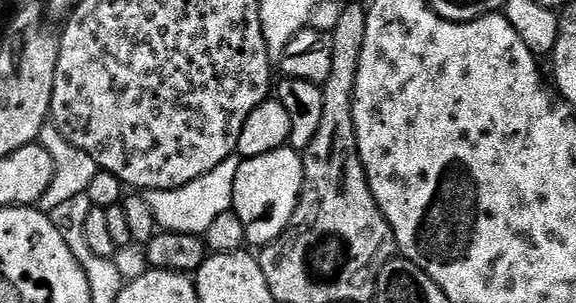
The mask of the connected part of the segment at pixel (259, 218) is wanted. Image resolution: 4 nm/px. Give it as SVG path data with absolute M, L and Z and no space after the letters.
M283 147L269 154L241 160L238 175L234 175L234 195L231 212L242 219L248 245L263 247L274 243L288 229L290 219L298 207L304 186L304 158L297 150Z

